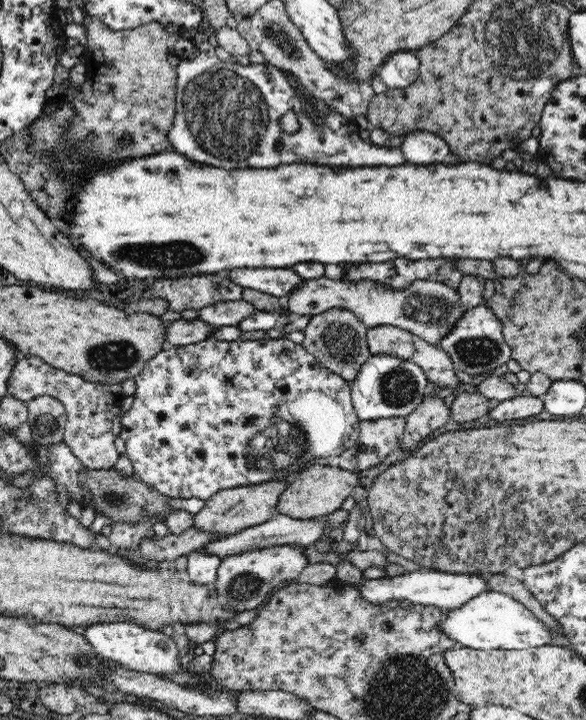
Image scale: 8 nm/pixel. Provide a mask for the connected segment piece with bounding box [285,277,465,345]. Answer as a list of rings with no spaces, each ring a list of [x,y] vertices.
[[[326,277],[302,280],[288,296],[286,305],[293,316],[317,315],[330,309],[346,308],[352,311],[368,328],[392,325],[408,330],[430,344],[440,344],[440,338],[456,324],[464,309],[458,306],[458,291],[447,284],[419,280],[410,288],[394,290],[372,281],[359,283],[334,281]]]

